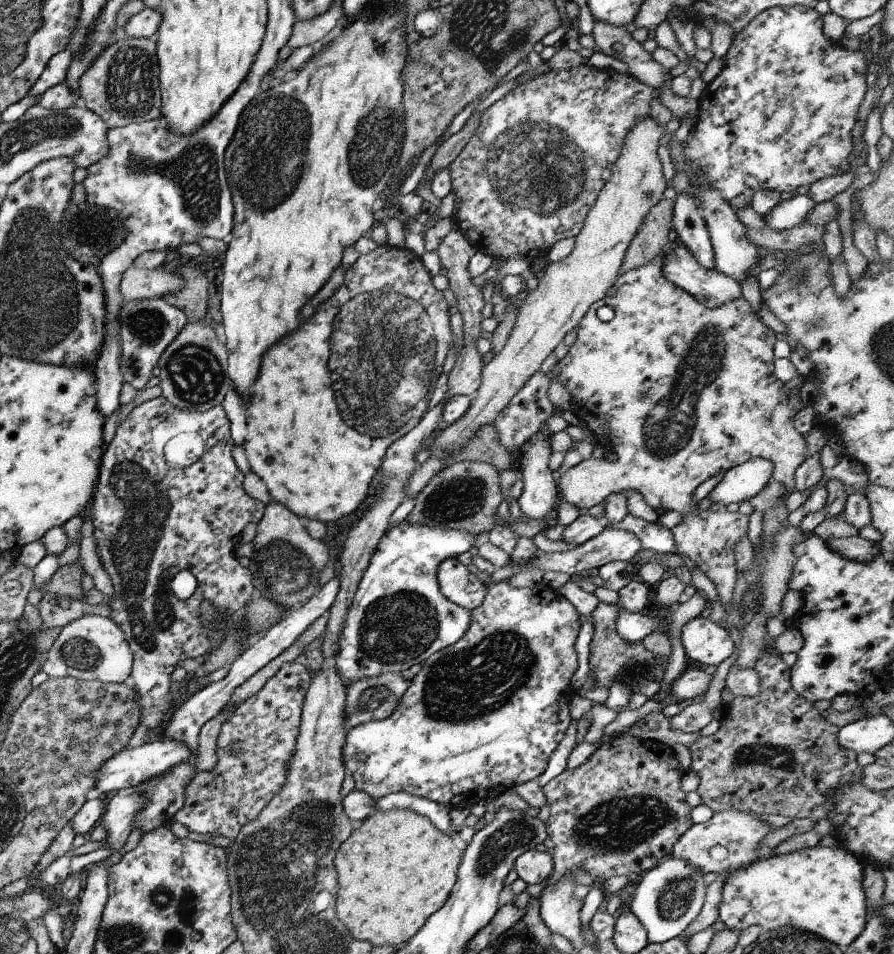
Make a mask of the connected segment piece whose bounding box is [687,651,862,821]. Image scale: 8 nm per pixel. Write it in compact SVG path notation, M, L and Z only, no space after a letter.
M763 651L755 664L752 666L758 676L760 691L753 695L739 696L737 695L732 701L728 702L725 706L725 714L719 720L719 728L717 732L712 735L703 736L699 734L697 738L687 746L690 752L690 768L689 770L695 771L695 774L699 777L699 785L696 789L697 794L700 796L701 804L708 806L713 813L720 813L733 809L734 811L743 811L746 813L754 813L759 817L764 815L781 815L782 817L791 819L809 819L816 821L819 818L826 818L826 810L824 802L826 796L839 785L845 783L854 783L860 780L862 767L855 761L856 752L843 748L836 741L838 740L836 734L839 728L835 725L831 725L821 717L821 713L813 707L813 703L801 698L790 685L790 668L785 665L785 662L780 657L780 653Z

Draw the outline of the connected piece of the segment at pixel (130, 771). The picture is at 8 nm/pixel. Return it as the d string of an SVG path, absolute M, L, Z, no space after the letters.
M162 738L150 743L143 743L135 748L125 748L120 753L113 755L107 759L96 772L96 788L100 793L113 792L113 790L128 789L129 787L137 787L141 781L147 780L164 773L169 767L178 762L187 760L190 751L185 745L177 741L170 741L168 738Z

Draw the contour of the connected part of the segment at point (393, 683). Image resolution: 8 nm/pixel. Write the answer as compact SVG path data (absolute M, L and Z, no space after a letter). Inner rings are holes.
M388 672L350 682L346 686L342 712L345 730L361 723L386 719L409 683L400 673Z

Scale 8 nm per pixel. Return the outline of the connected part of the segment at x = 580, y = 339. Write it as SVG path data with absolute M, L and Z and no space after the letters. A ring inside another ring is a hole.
M661 252L655 259L639 268L628 270L620 274L613 284L615 290L614 296L604 296L601 300L593 302L587 309L587 312L578 320L575 325L575 341L563 358L559 359L555 365L556 381L567 390L570 396L571 405L574 414L583 420L587 429L590 430L594 438L607 438L609 440L609 450L615 452L617 459L615 461L605 461L601 457L598 459L586 458L563 471L562 474L555 474L557 492L559 498L569 501L573 506L579 508L591 508L604 502L604 498L611 493L621 493L625 490L636 490L641 494L645 504L653 510L664 513L669 510L676 510L683 514L693 510L693 498L695 488L708 478L717 476L719 473L728 471L731 467L745 462L748 458L761 457L769 459L772 462L771 480L781 483L788 493L794 491L794 472L803 459L809 454L804 438L793 429L792 417L795 416L796 410L787 404L789 397L799 392L799 388L791 389L787 394L781 391L783 383L776 379L773 374L773 343L776 340L774 332L761 323L760 318L754 313L751 305L743 298L743 295L736 299L725 301L715 308L707 308L704 304L697 302L692 295L678 286L671 284L661 274L660 264L666 252ZM600 306L609 306L613 310L613 318L603 322L597 319L595 312ZM593 420L603 422L603 426L609 428L593 428Z

